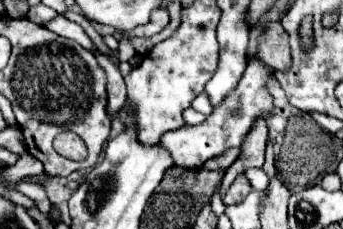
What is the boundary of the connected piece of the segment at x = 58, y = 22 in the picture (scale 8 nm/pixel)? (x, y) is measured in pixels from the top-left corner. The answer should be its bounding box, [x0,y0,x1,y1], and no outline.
[48,16,96,50]

